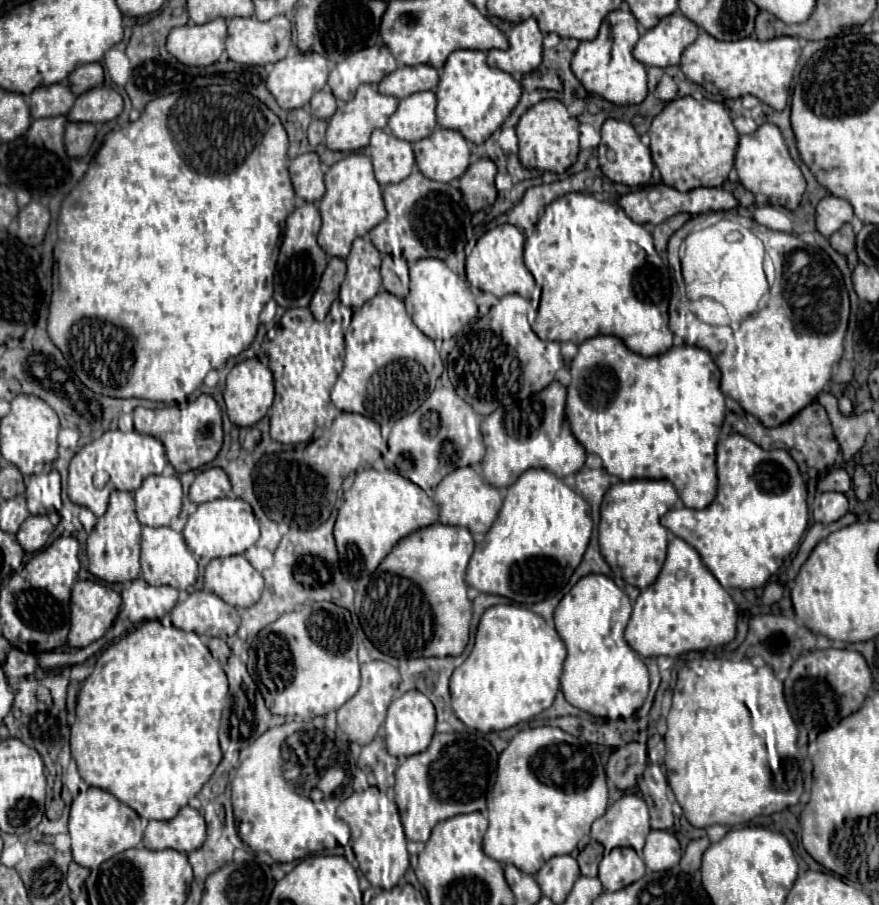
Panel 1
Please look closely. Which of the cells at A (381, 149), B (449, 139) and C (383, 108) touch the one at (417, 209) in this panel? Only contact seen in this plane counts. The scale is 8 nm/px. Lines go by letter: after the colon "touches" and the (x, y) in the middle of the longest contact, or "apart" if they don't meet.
A: touches (400, 180)
B: touches (431, 178)
C: apart

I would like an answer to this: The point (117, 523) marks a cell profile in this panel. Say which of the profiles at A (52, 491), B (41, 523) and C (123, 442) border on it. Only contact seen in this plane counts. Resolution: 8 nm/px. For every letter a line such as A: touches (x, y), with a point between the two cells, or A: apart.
A: apart
B: apart
C: touches (108, 499)

